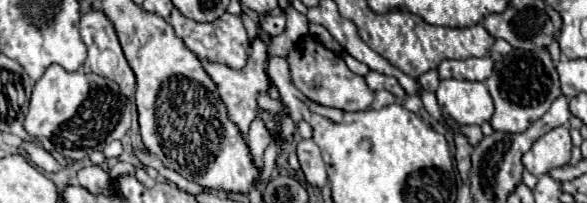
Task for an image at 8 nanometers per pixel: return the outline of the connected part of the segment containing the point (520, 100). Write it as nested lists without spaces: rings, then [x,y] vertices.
[[[513,50],[505,56],[497,56],[493,74],[485,80],[485,84],[495,102],[491,126],[493,130],[503,132],[525,132],[535,120],[539,120],[549,110],[553,100],[561,94],[559,74],[547,50],[541,52]]]

